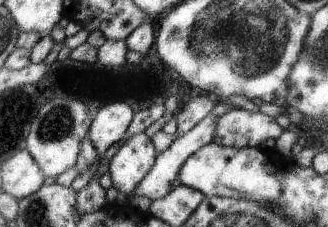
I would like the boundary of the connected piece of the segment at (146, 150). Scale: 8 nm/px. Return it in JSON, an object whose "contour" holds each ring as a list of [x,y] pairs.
{"contour":[[[144,131],[123,141],[119,151],[110,159],[108,171],[114,188],[124,193],[127,198],[133,198],[131,193],[135,193],[135,187],[155,165],[157,151]]]}

